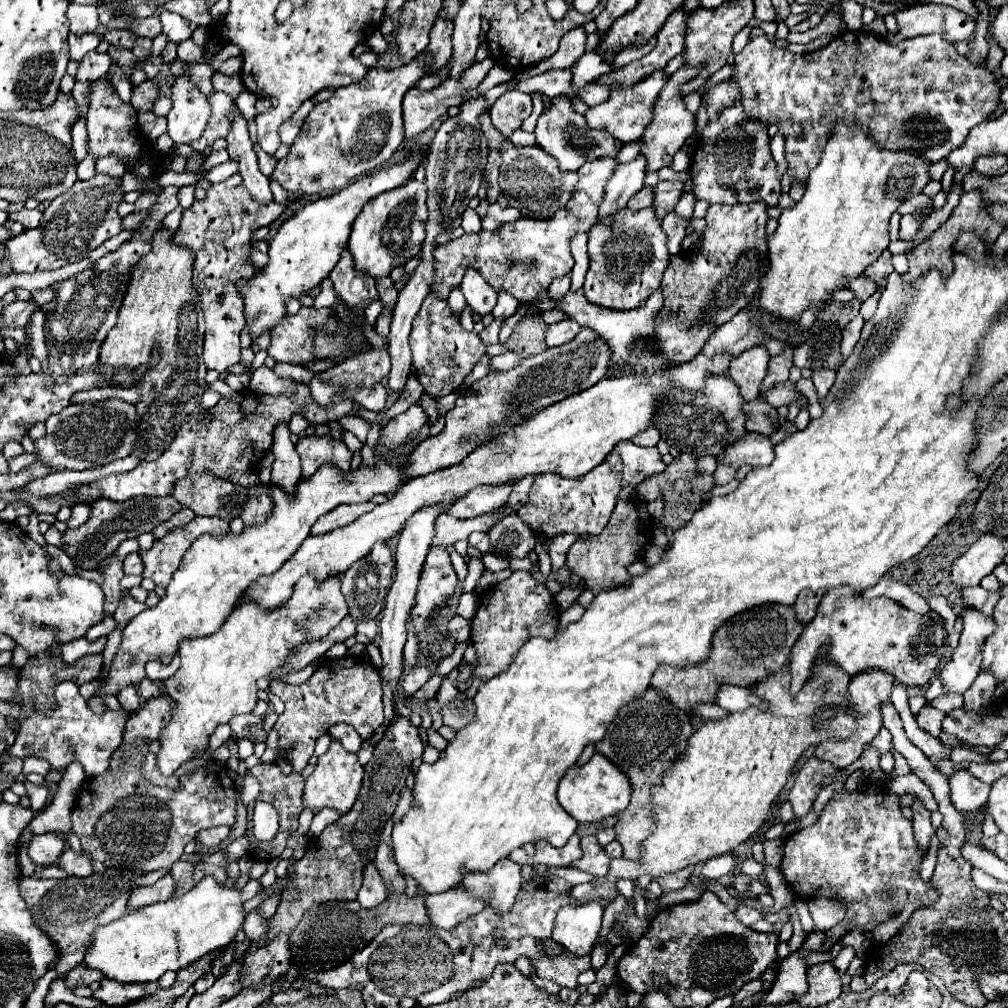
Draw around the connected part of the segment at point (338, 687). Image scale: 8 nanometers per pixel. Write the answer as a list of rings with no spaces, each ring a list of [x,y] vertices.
[[[350,655],[335,661],[323,661],[319,665],[319,669],[313,673],[313,677],[309,681],[305,681],[303,685],[299,685],[299,687],[281,683],[281,681],[271,681],[269,689],[277,697],[281,697],[281,701],[285,703],[285,711],[279,715],[279,719],[275,723],[275,729],[279,733],[279,753],[281,753],[283,759],[289,761],[293,773],[301,773],[303,771],[303,767],[309,763],[309,757],[315,751],[315,741],[321,735],[325,735],[331,725],[335,725],[335,723],[347,723],[347,725],[351,725],[361,735],[361,739],[369,739],[383,725],[385,717],[383,690],[380,681],[379,670],[369,659],[362,656],[357,659]]]

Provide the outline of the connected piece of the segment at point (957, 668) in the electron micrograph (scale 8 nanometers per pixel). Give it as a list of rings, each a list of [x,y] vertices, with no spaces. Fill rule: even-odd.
[[[975,609],[961,613],[963,633],[957,649],[939,671],[943,693],[963,695],[981,671],[981,649],[985,639],[995,631],[993,617],[985,617]]]

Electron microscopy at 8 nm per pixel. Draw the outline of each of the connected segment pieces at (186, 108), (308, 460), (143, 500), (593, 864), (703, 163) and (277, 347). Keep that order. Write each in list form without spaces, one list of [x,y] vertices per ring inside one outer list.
[[[185,77],[173,85],[173,109],[169,111],[169,135],[177,143],[191,143],[201,137],[209,123],[211,107],[207,97]]]
[[[313,435],[299,439],[295,449],[301,457],[301,479],[309,479],[325,463],[333,463],[341,467],[341,471],[351,469],[351,451],[343,441]]]
[[[137,497],[123,503],[99,499],[91,505],[91,515],[85,525],[63,531],[63,551],[75,565],[83,569],[97,569],[99,563],[121,545],[121,541],[153,531],[155,525],[171,519],[171,515],[175,515],[181,507],[183,505],[173,497]]]
[[[595,835],[581,837],[581,849],[583,849],[583,857],[577,859],[577,863],[573,863],[571,867],[591,873],[595,877],[605,877],[609,871],[609,857],[603,851],[603,847],[597,843],[597,837]]]
[[[731,79],[713,85],[703,95],[703,105],[707,107],[709,123],[699,137],[697,151],[689,165],[695,199],[727,205],[751,201],[765,201],[769,207],[777,205],[781,185],[775,175],[775,159],[769,151],[767,129],[745,117],[737,85],[731,83]]]
[[[301,307],[297,315],[285,315],[285,319],[281,319],[281,323],[271,331],[271,345],[267,353],[275,361],[293,365],[315,359],[315,325],[325,325],[331,335],[337,333],[337,327],[327,319],[327,309]]]

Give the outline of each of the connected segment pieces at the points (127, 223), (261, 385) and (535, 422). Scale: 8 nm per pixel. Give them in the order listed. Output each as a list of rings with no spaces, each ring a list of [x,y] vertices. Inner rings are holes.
[[[141,211],[141,213],[131,213],[131,215],[127,215],[127,217],[123,219],[123,229],[125,229],[125,231],[133,231],[133,229],[137,229],[137,227],[141,225],[141,221],[143,221],[147,215],[149,215],[147,211]]]
[[[265,365],[255,369],[253,375],[251,375],[251,385],[249,389],[253,393],[259,393],[259,395],[289,395],[295,387],[295,381],[291,379],[279,379],[271,369],[267,369]]]
[[[699,353],[693,361],[683,363],[681,367],[671,371],[619,379],[605,377],[589,391],[581,391],[581,395],[571,395],[561,403],[553,403],[553,407],[539,411],[535,417],[529,417],[509,433],[493,439],[489,445],[481,445],[461,463],[439,469],[425,477],[405,481],[387,503],[375,505],[373,511],[361,515],[361,519],[357,519],[355,523],[349,523],[325,535],[307,537],[299,551],[289,561],[285,561],[279,571],[255,579],[243,593],[243,601],[255,601],[257,605],[261,605],[261,609],[273,611],[275,607],[287,603],[299,577],[311,575],[315,581],[325,581],[329,577],[343,575],[355,561],[369,555],[369,549],[373,549],[377,541],[387,543],[389,539],[399,535],[413,513],[431,505],[453,505],[479,485],[507,485],[517,483],[527,475],[541,473],[557,473],[567,479],[577,479],[597,467],[609,455],[615,443],[631,439],[651,423],[655,407],[653,403],[667,387],[679,387],[693,393],[701,391],[709,375],[727,375],[729,361],[731,355],[717,355],[707,359]]]

